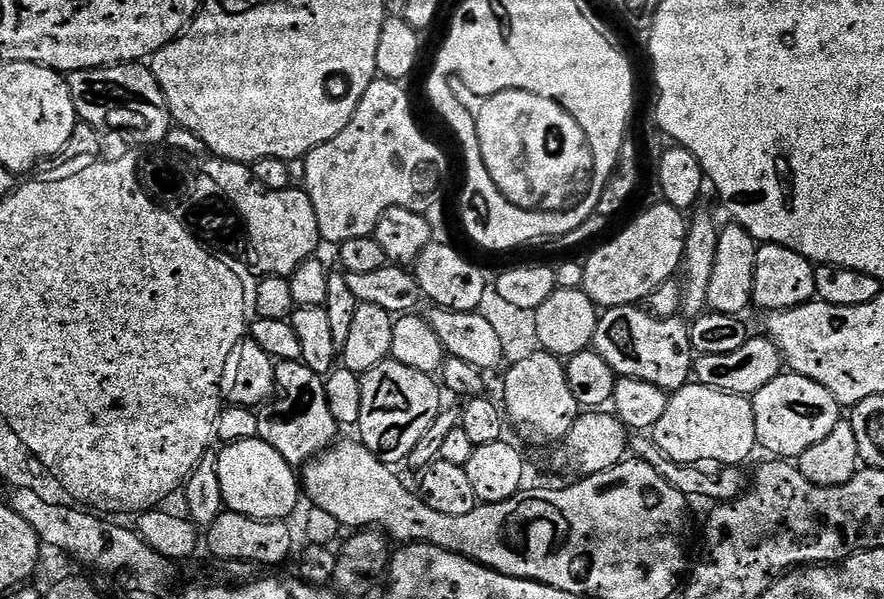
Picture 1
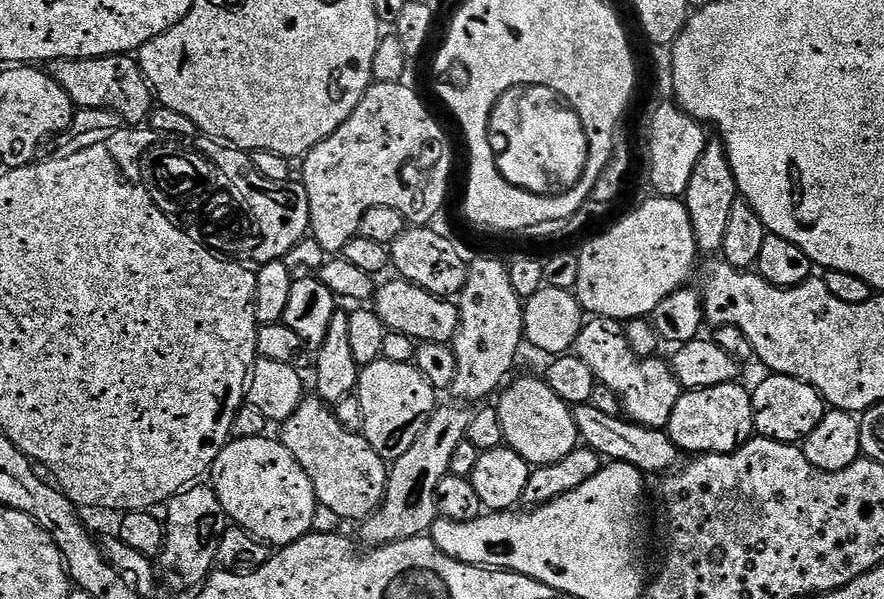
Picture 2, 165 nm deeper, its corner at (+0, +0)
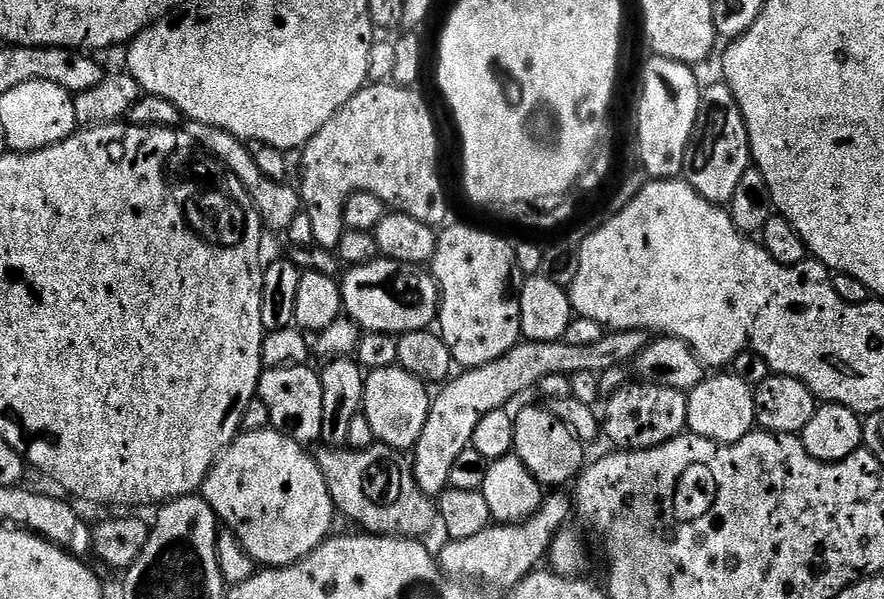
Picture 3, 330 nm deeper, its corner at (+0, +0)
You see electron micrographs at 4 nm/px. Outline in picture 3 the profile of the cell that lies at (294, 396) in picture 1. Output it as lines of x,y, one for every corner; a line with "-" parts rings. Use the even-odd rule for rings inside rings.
379,442
370,448
321,449
315,453
316,465
322,470
322,478
326,478
330,498
341,517
349,516
364,527
361,529
365,533
378,536
424,538
432,527
437,527
438,508
433,497
420,489
411,463
403,460
397,449

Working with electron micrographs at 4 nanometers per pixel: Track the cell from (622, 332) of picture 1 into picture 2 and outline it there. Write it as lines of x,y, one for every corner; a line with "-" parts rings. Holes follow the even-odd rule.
592,316
585,323
584,329
576,339
574,355
582,358
582,362
586,362
590,370
594,370
599,383
614,390
623,415
632,423
647,428
667,429
670,414
674,414
674,406
678,406
678,398
682,391
678,378
672,373
672,365
667,359
644,360
638,354
634,354
617,321
605,316

